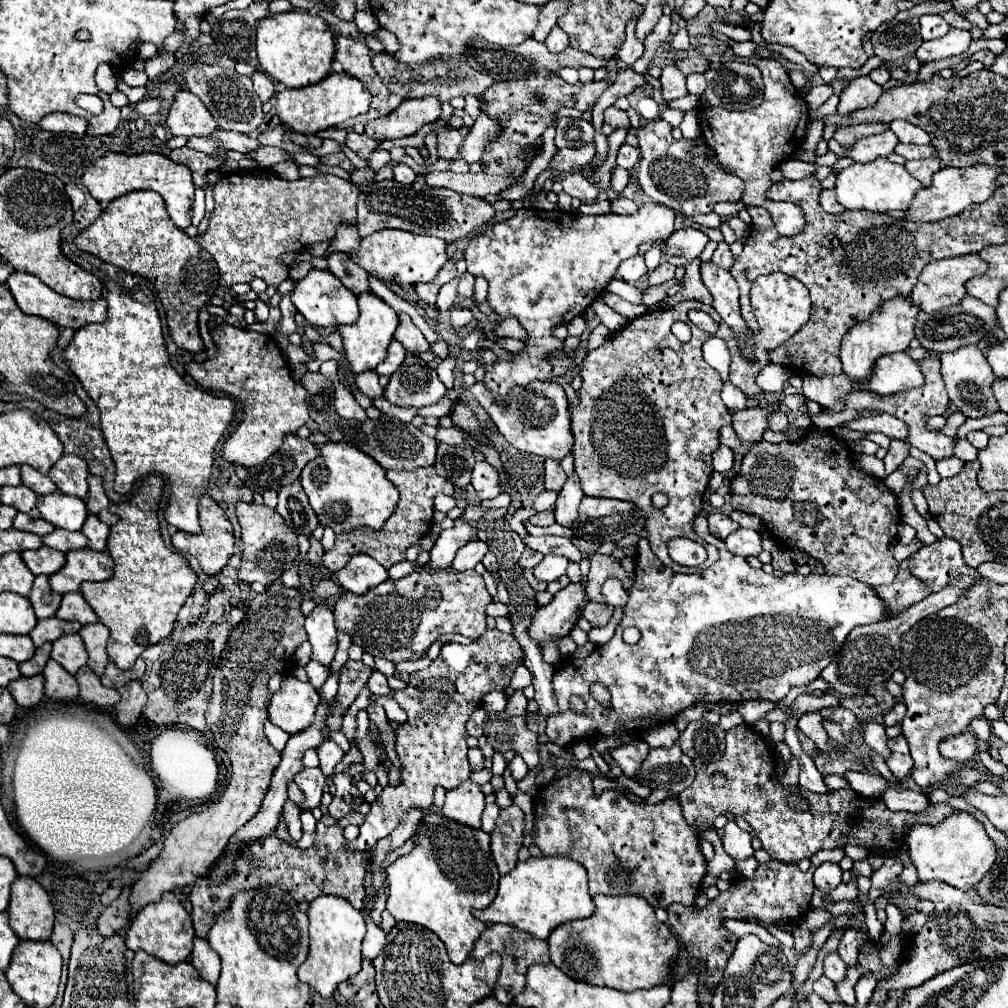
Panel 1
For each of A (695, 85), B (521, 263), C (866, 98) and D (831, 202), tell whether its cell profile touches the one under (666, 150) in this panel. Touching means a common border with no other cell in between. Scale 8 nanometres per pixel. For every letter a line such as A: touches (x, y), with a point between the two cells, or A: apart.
A: apart
B: touches (663, 204)
C: apart
D: apart

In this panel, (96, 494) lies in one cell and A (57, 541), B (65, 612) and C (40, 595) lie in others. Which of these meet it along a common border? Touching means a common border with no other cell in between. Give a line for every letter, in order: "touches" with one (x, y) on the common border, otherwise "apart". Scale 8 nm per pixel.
A: apart
B: apart
C: apart

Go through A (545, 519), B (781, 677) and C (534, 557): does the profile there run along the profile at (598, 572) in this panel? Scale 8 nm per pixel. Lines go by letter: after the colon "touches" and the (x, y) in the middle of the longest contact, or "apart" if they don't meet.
A: apart
B: touches (632, 582)
C: apart

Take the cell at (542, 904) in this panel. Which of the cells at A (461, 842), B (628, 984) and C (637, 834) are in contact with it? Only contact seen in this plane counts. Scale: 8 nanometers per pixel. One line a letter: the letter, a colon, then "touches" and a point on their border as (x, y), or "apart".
A: touches (487, 906)
B: touches (577, 918)
C: touches (576, 862)

